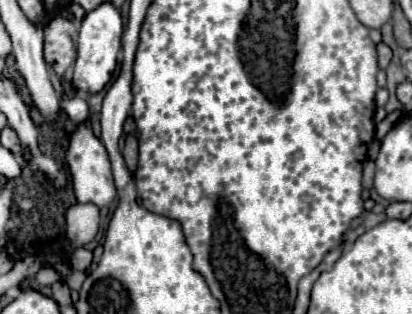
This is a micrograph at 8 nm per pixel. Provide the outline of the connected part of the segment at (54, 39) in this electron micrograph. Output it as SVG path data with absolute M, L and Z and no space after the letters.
M55 16L45 26L45 62L57 76L63 76L69 64L75 60L73 30L75 22L63 16Z

